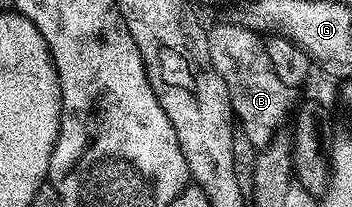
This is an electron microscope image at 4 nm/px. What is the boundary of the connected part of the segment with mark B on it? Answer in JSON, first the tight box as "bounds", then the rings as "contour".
{"bounds":[206,22,292,146],"contour":[[[219,22],[214,29],[211,27],[206,37],[214,68],[228,86],[230,105],[234,108],[237,127],[244,134],[248,134],[248,139],[255,146],[271,144],[279,135],[278,127],[285,120],[287,123],[292,92],[272,71],[265,39],[243,24],[225,22]]]}

